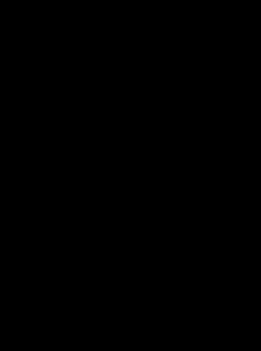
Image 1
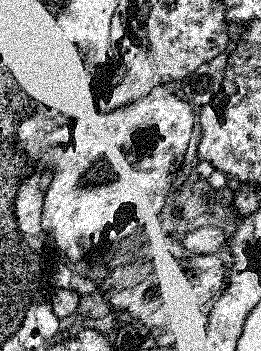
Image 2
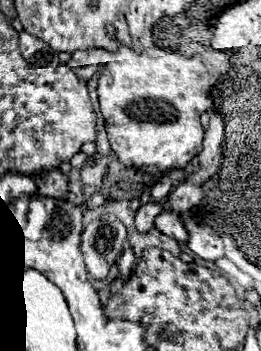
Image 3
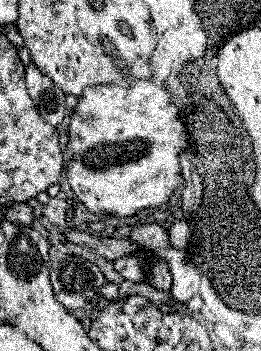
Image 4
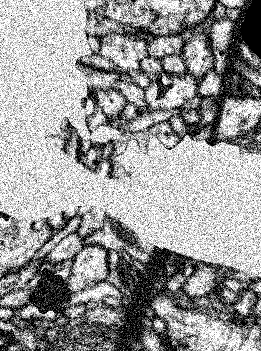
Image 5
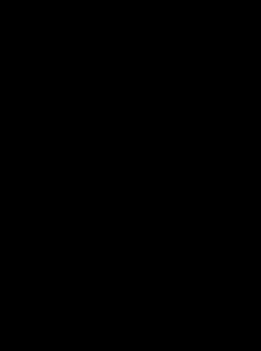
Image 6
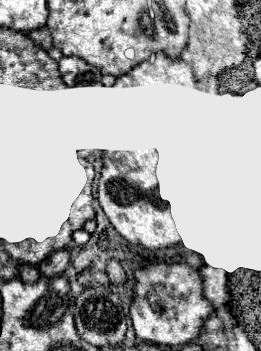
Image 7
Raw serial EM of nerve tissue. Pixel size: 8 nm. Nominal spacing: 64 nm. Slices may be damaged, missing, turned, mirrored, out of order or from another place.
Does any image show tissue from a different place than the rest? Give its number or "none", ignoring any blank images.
5

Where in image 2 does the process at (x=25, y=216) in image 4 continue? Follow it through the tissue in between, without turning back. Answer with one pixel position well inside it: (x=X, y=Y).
(x=248, y=198)

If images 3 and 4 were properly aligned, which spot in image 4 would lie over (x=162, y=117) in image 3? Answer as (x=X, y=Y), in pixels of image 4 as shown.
(x=129, y=159)

